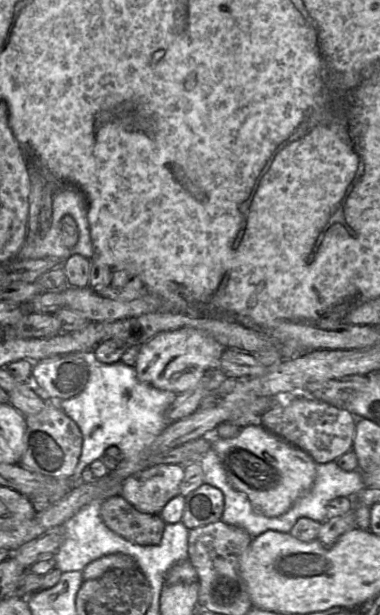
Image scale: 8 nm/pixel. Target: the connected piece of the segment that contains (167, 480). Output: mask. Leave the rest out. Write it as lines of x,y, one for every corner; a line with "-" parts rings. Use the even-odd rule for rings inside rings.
158,464
147,467
123,482
120,495
141,512
160,514
164,506
180,494
180,484
184,474
184,467
176,464

